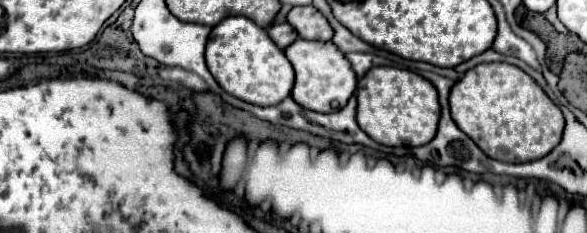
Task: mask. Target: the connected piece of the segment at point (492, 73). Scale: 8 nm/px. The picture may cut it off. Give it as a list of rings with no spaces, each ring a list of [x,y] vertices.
[[[491,62],[471,68],[459,78],[449,96],[455,124],[493,160],[531,162],[547,156],[563,136],[565,118],[559,106],[539,88],[539,84],[521,68]]]

